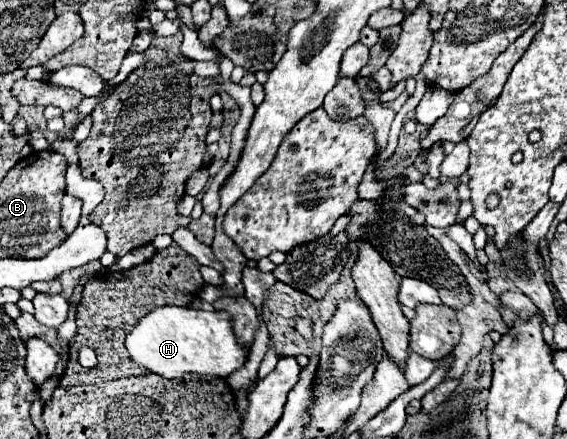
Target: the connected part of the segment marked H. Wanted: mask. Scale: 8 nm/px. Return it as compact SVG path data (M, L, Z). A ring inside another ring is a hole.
M176 305L158 307L142 317L126 337L126 349L136 365L142 365L166 379L182 379L184 373L228 377L248 359L246 347L238 343L232 319L226 311L208 313Z

